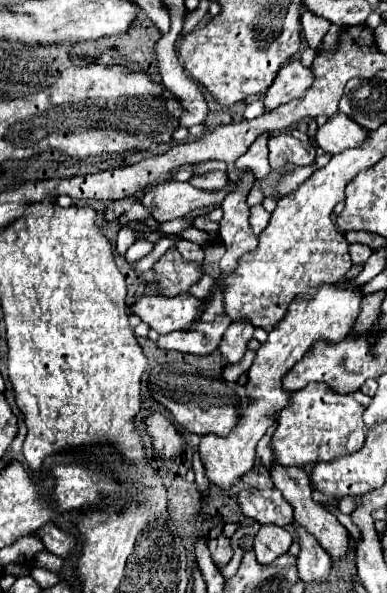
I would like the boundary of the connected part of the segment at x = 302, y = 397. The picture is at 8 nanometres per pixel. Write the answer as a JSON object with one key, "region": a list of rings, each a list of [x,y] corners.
{"region":[[[309,383],[305,389],[291,393],[291,399],[293,399],[293,403],[279,413],[279,417],[277,417],[279,425],[277,425],[275,435],[271,439],[273,455],[277,457],[277,461],[281,465],[289,467],[289,465],[311,465],[317,461],[333,461],[333,459],[339,459],[343,455],[355,453],[363,447],[363,441],[365,441],[365,423],[363,423],[365,405],[355,401],[353,395],[337,395],[337,391],[327,387],[325,383]]]}

